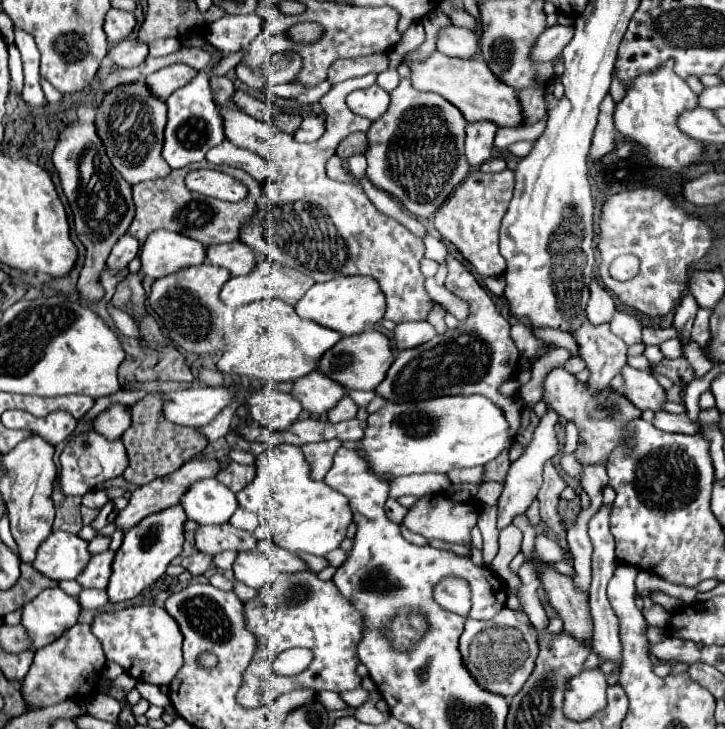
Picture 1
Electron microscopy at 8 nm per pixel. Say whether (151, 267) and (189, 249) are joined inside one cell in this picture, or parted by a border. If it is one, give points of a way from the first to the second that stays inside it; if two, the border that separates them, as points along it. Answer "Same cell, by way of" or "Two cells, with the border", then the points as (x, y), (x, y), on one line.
Same cell, by way of (167, 252)

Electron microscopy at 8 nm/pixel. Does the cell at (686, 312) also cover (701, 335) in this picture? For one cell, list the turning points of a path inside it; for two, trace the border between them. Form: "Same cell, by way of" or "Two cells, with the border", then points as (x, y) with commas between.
Two cells, with the border (691, 339), (691, 329), (694, 320), (696, 319), (696, 314), (698, 313), (699, 307)

